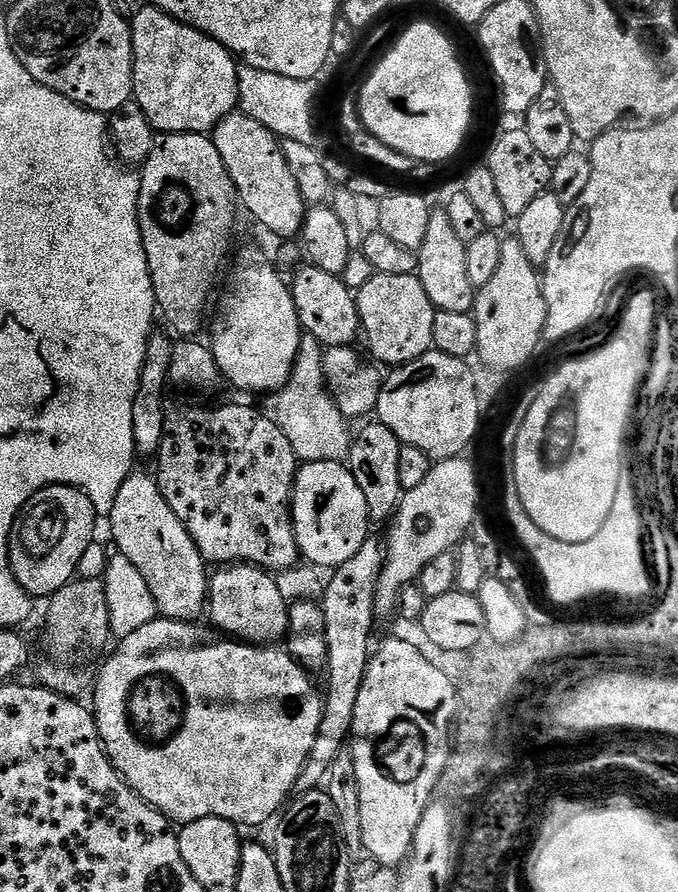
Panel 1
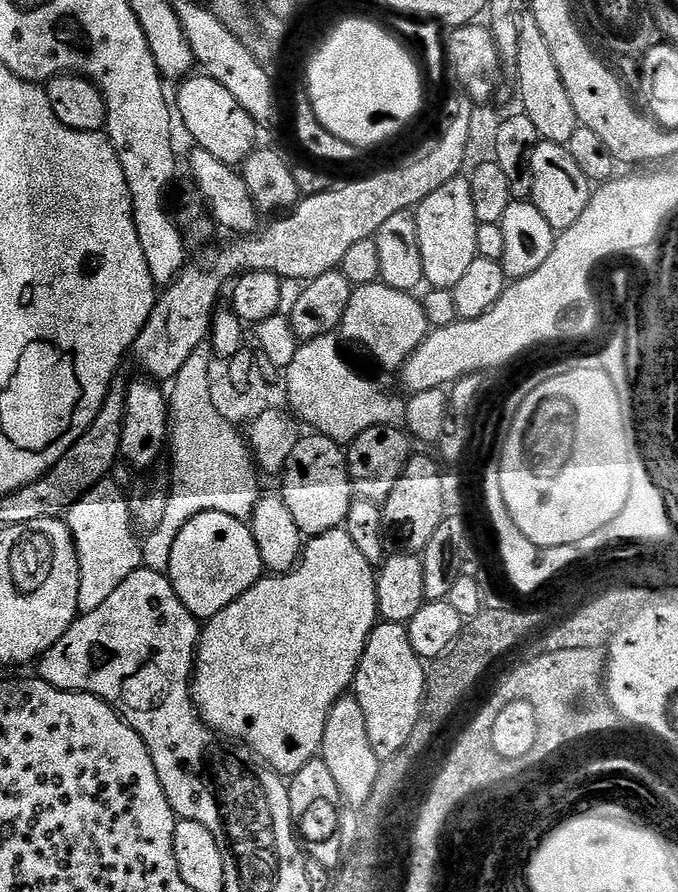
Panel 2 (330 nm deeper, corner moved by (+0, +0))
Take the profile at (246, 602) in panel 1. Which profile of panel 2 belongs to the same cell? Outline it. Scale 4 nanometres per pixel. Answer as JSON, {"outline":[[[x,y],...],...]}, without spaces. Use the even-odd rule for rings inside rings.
{"outline":[[[207,512],[190,518],[166,555],[166,575],[174,586],[174,594],[178,594],[182,606],[201,622],[210,621],[214,614],[226,610],[230,602],[246,594],[246,590],[257,584],[266,572],[251,527],[238,518],[230,518],[230,514]]]}

